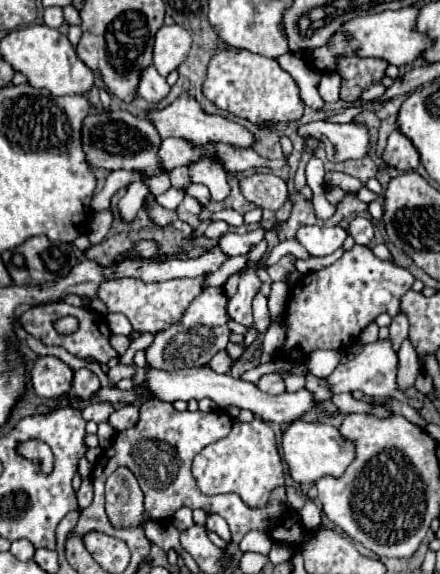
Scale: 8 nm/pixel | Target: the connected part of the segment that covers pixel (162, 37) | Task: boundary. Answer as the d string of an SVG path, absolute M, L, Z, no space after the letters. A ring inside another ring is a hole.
M163 25L155 37L153 65L155 69L167 77L175 71L187 57L191 49L191 35L179 25Z

